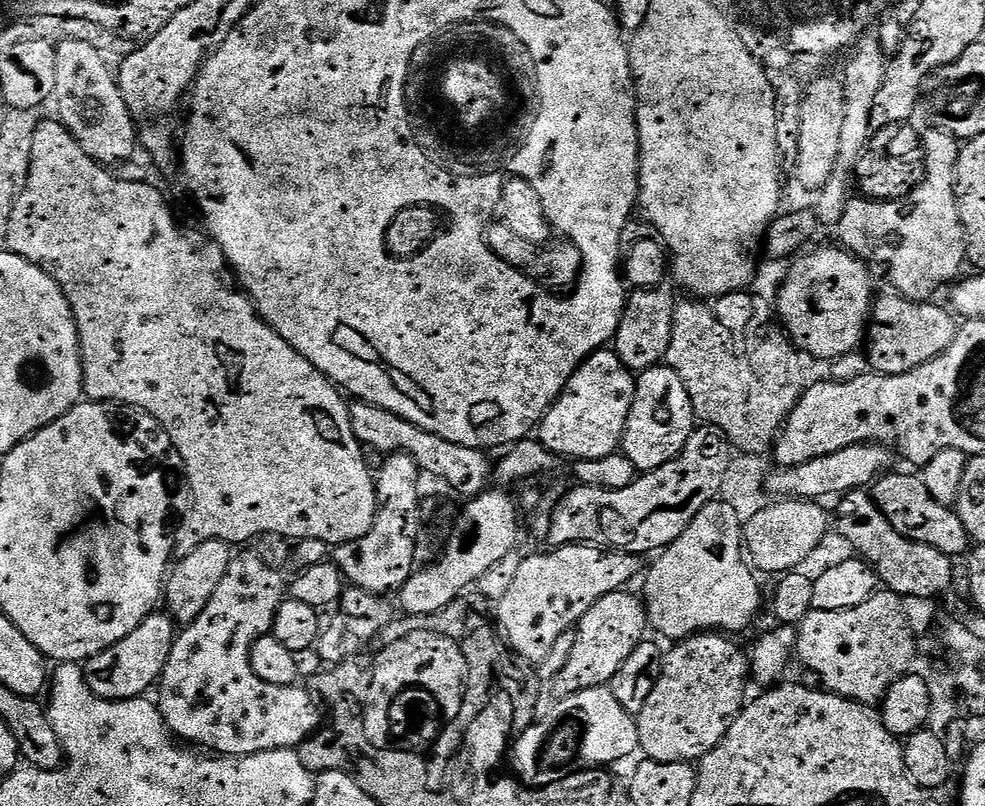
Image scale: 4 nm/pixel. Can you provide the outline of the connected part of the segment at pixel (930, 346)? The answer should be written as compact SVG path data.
M899 294L891 295L877 295L873 299L870 323L866 328L868 362L871 371L882 376L906 374L930 362L950 346L958 327L957 317L947 307L939 308L936 302L917 302Z

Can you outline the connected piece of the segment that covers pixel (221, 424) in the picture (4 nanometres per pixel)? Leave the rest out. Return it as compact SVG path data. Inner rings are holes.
M41 119L34 130L34 150L30 154L28 178L17 191L16 201L10 210L6 248L7 251L34 262L34 266L50 274L50 278L54 278L64 291L80 335L80 361L84 375L83 395L92 402L139 406L164 427L166 434L170 434L170 442L176 447L184 463L186 488L188 480L188 488L192 491L192 509L189 512L187 509L186 519L178 534L175 555L181 557L190 554L207 540L224 540L227 544L239 546L247 540L254 539L255 536L264 536L267 532L278 536L289 536L292 542L321 539L329 546L362 538L376 521L378 480L364 461L366 452L350 426L348 413L350 404L342 395L341 389L306 358L302 358L302 354L298 354L298 350L294 350L294 346L290 346L290 342L286 342L282 334L275 332L261 318L260 311L252 303L252 297L247 292L237 290L235 287L228 288L227 282L220 277L219 268L220 264L222 268L222 260L219 255L207 260L202 253L195 252L188 245L188 240L180 233L180 228L176 225L163 194L154 185L139 184L136 180L119 180L108 172L111 171L105 165L84 151L59 119Z

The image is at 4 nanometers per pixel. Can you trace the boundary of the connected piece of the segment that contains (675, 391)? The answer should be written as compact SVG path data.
M667 366L647 368L646 371L636 376L636 389L628 415L628 428L624 431L623 455L628 456L630 462L634 462L637 473L643 474L654 470L658 466L670 462L684 449L697 424L696 412L692 409L690 402L690 394L686 394L686 386L682 382L682 378L678 378L676 371Z

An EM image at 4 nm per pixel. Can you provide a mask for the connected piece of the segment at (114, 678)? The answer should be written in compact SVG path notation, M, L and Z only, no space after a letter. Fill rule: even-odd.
M147 616L138 626L138 630L126 634L122 642L114 642L114 646L102 650L102 654L83 665L84 677L90 690L104 700L134 700L143 697L147 693L144 691L159 681L177 635L178 628L171 616Z

